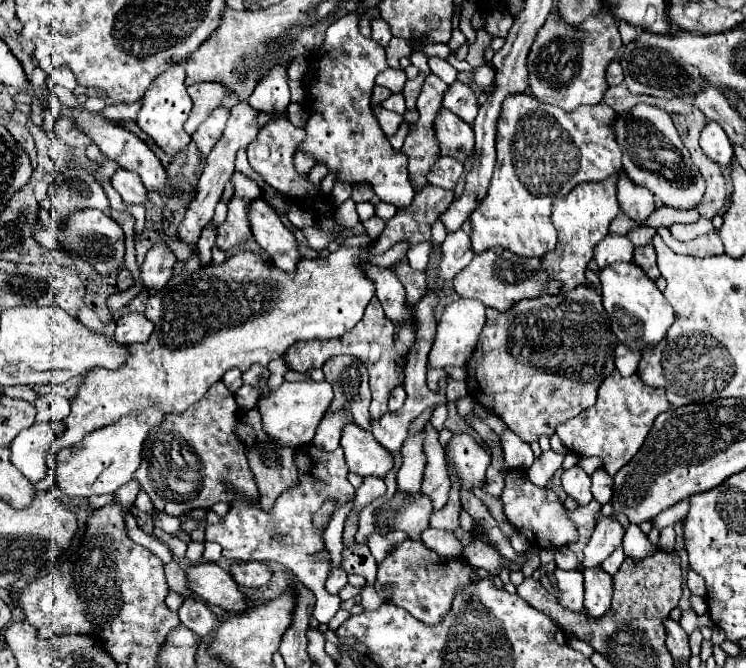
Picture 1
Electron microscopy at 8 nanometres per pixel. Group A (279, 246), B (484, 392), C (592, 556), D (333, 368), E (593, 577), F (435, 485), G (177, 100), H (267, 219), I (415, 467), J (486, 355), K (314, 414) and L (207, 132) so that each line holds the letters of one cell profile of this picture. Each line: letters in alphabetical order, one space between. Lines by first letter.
A H
B J
C
D
E
F
G
I
K
L

